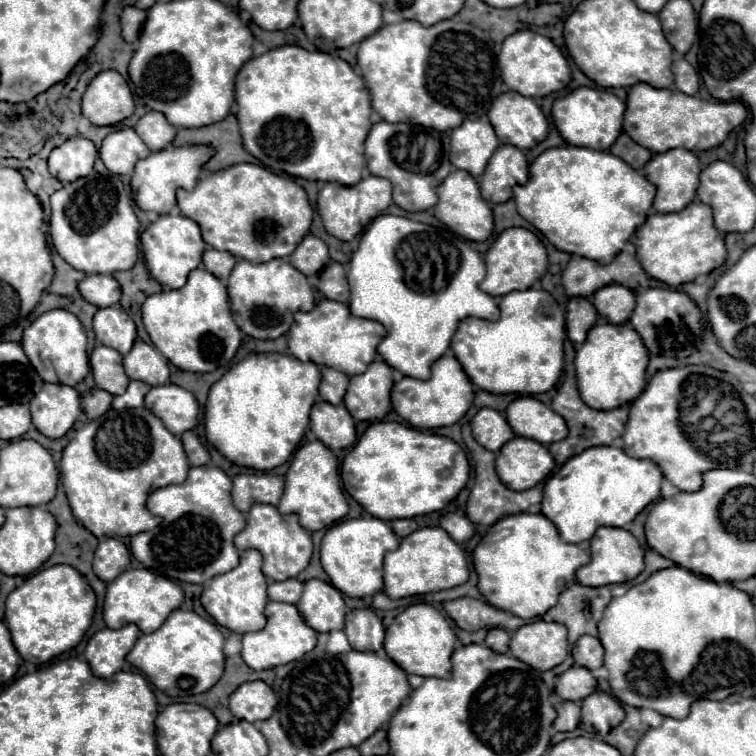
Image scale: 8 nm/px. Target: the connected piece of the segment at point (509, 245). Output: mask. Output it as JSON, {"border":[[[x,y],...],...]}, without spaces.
{"border":[[[510,227],[502,231],[492,243],[492,247],[486,251],[484,261],[486,261],[486,277],[480,283],[480,289],[492,297],[506,295],[510,291],[530,289],[534,281],[538,281],[548,269],[548,257],[546,257],[544,243],[540,241],[538,235],[522,227]]]}

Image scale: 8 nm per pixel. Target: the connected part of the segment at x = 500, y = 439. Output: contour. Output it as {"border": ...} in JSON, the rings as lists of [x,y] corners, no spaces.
{"border":[[[480,409],[474,419],[472,419],[472,433],[474,439],[490,449],[490,451],[500,451],[500,447],[504,443],[508,443],[508,439],[514,439],[514,431],[510,429],[506,417],[494,409]]]}

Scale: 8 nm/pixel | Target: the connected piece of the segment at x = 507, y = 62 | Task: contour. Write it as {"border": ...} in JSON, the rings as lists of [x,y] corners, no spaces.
{"border":[[[530,29],[516,31],[506,37],[502,43],[502,51],[498,55],[498,67],[502,73],[502,81],[516,93],[528,97],[546,97],[554,91],[562,91],[570,83],[570,67],[562,51],[544,35],[538,35]]]}

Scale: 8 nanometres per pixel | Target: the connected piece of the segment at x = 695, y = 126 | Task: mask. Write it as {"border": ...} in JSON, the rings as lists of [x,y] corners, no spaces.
{"border":[[[636,83],[628,91],[626,113],[624,113],[624,131],[642,147],[652,153],[664,153],[676,147],[690,151],[706,151],[720,145],[728,133],[742,125],[748,111],[742,103],[710,103],[698,97],[684,95],[682,91],[656,89],[648,83]]]}

